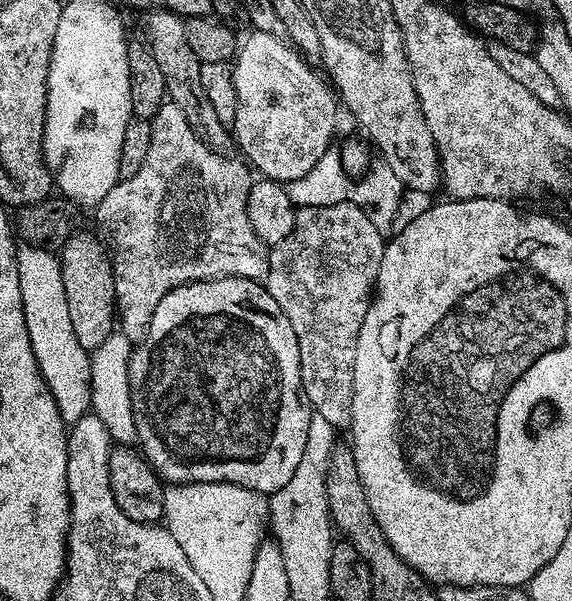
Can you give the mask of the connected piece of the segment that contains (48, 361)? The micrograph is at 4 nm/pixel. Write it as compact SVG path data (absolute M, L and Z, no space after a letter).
M21 245L17 249L17 268L19 293L35 361L49 386L49 392L55 397L61 420L67 425L75 424L91 411L91 355L79 343L75 330L71 327L61 260L50 248Z

